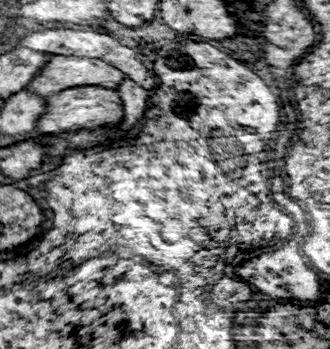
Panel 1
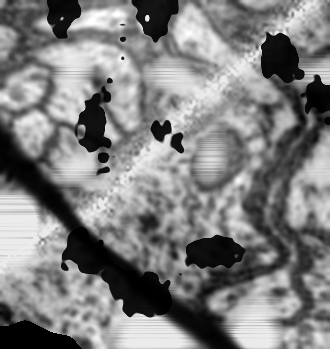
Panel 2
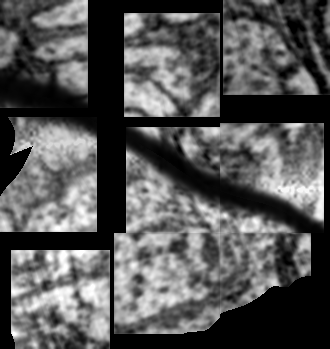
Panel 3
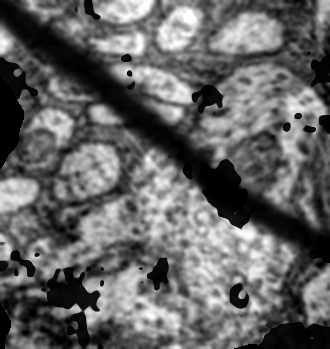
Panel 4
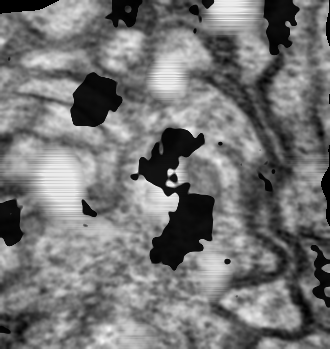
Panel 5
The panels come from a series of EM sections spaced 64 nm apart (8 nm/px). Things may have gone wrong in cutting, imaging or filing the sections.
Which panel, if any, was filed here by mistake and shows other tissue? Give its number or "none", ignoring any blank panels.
none

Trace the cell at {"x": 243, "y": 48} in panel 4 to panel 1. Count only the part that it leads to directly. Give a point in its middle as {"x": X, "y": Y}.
{"x": 187, "y": 8}

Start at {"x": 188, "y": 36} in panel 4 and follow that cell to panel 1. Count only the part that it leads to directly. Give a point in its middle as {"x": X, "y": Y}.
{"x": 133, "y": 5}

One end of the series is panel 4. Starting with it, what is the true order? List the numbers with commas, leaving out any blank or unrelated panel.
4, 3, 2, 5, 1

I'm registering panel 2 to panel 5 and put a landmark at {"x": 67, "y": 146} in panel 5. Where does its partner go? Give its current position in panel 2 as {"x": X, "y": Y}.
{"x": 67, "y": 126}

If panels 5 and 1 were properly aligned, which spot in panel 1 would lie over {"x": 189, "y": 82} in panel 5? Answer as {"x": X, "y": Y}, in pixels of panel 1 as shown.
{"x": 206, "y": 53}

